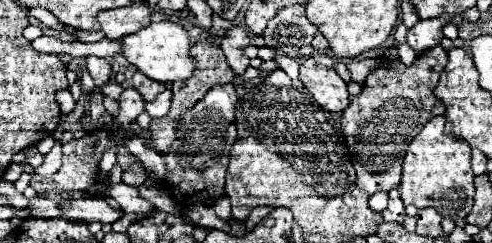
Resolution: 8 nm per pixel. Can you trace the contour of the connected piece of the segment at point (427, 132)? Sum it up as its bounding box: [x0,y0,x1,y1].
[400,116,474,218]

